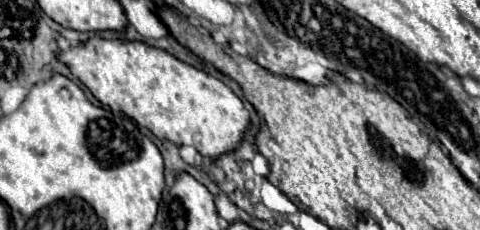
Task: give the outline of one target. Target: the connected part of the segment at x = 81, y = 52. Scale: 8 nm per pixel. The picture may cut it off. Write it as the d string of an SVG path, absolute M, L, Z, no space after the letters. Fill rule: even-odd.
M95 37L95 39L89 39L85 47L71 47L67 51L61 51L59 59L103 105L109 105L113 111L125 113L139 125L147 127L153 135L167 139L175 143L177 147L197 145L197 151L203 157L217 159L225 153L239 149L251 127L251 117L243 101L223 81L175 59L163 49L149 47L141 41L119 41L119 39L109 41L109 39Z

